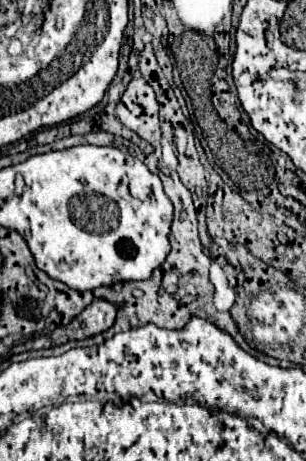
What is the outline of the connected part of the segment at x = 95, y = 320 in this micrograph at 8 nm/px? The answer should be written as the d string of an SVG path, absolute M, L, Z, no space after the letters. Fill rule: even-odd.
M95 299L81 315L65 325L67 339L85 339L109 329L115 321L115 305L105 299Z

